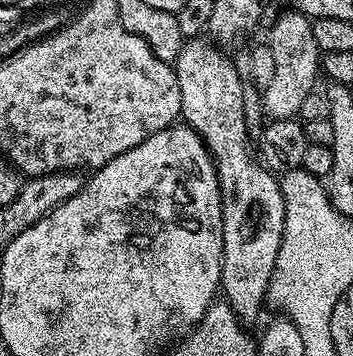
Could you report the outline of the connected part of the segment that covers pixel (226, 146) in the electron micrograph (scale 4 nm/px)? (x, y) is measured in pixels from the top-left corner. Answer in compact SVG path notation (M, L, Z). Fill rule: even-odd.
M187 39L178 59L173 61L180 82L181 119L198 133L214 159L222 191L224 250L220 292L239 320L249 322L266 304L266 291L284 234L284 198L279 177L259 163L252 147L252 134L244 118L244 77L223 49L202 39Z

